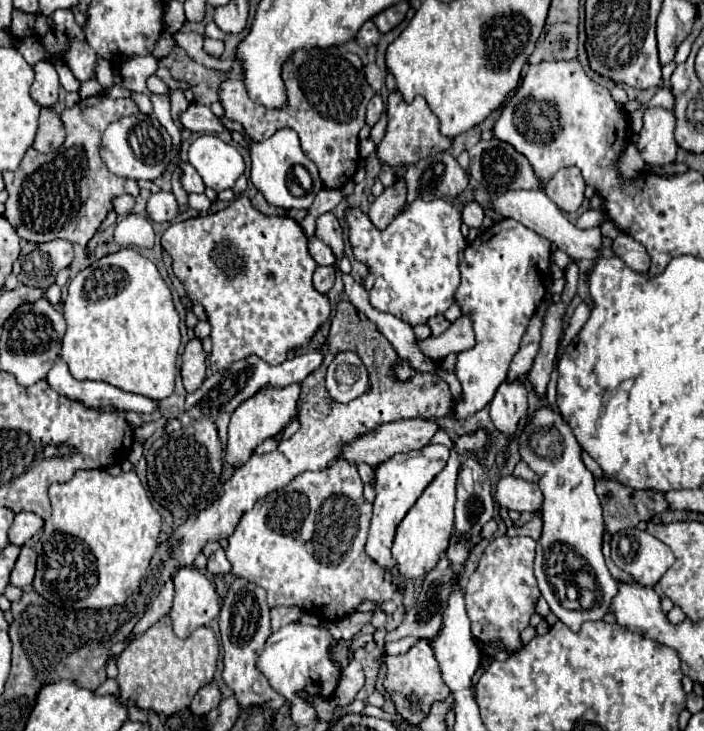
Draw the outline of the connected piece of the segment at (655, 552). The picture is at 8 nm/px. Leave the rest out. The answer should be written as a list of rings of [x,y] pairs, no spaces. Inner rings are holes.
[[[635,529],[633,533],[615,533],[611,537],[611,559],[619,569],[633,575],[635,581],[645,587],[653,587],[675,561],[667,545],[663,545],[647,531],[639,529]],[[623,535],[631,539],[631,551],[627,555],[623,555],[619,549]]]

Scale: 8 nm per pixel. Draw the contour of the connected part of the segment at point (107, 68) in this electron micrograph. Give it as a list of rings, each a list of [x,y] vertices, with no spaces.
[[[99,61],[97,65],[97,81],[101,83],[101,87],[113,87],[113,67],[107,61]]]

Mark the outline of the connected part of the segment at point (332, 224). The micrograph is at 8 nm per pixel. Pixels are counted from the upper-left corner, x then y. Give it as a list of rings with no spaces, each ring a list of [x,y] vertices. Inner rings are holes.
[[[325,213],[317,219],[315,235],[333,249],[337,259],[343,257],[343,229],[341,229],[341,225],[333,213]]]

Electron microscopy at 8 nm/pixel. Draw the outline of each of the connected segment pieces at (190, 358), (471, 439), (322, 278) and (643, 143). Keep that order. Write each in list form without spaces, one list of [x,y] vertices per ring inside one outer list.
[[[191,339],[181,355],[181,379],[185,389],[195,391],[205,379],[205,353],[199,339]]]
[[[477,431],[475,435],[461,435],[461,437],[457,437],[455,449],[459,453],[463,453],[463,451],[479,451],[479,449],[485,447],[485,443],[487,443],[487,433],[485,431]]]
[[[317,267],[313,273],[313,287],[319,293],[327,293],[335,281],[335,267]]]
[[[647,107],[643,113],[643,129],[639,133],[639,151],[649,165],[667,165],[675,161],[675,115],[663,107]]]

